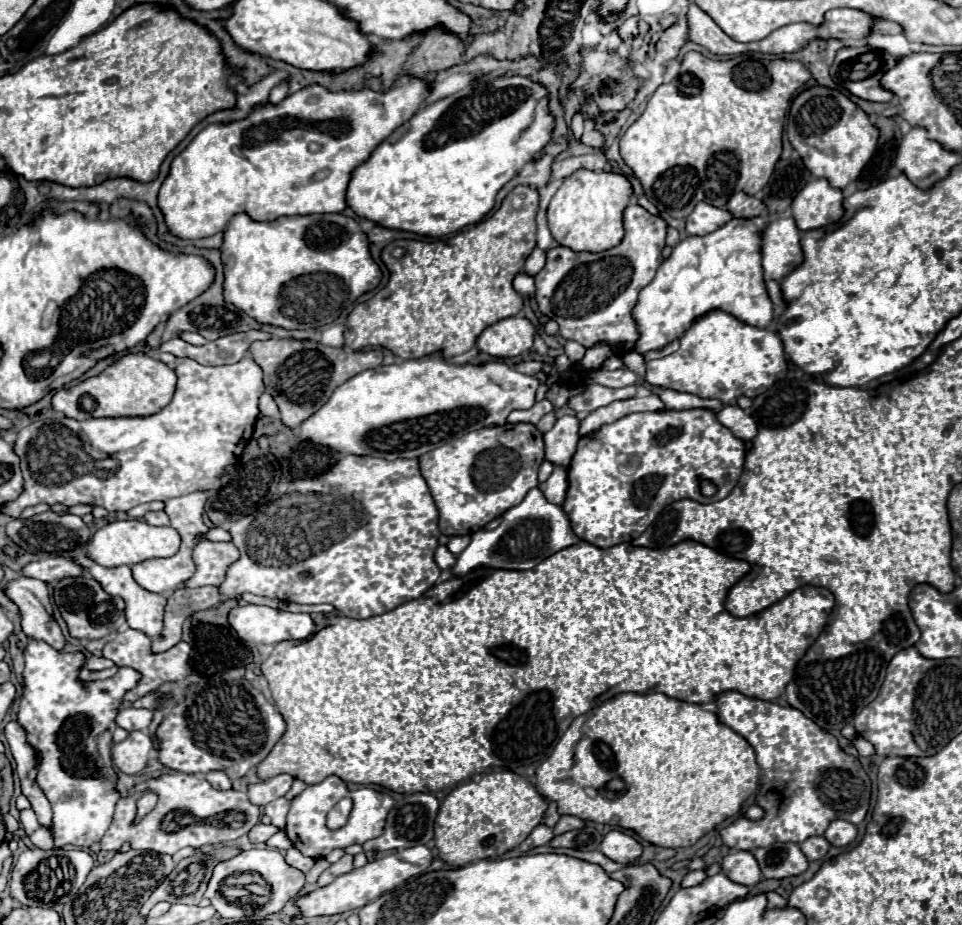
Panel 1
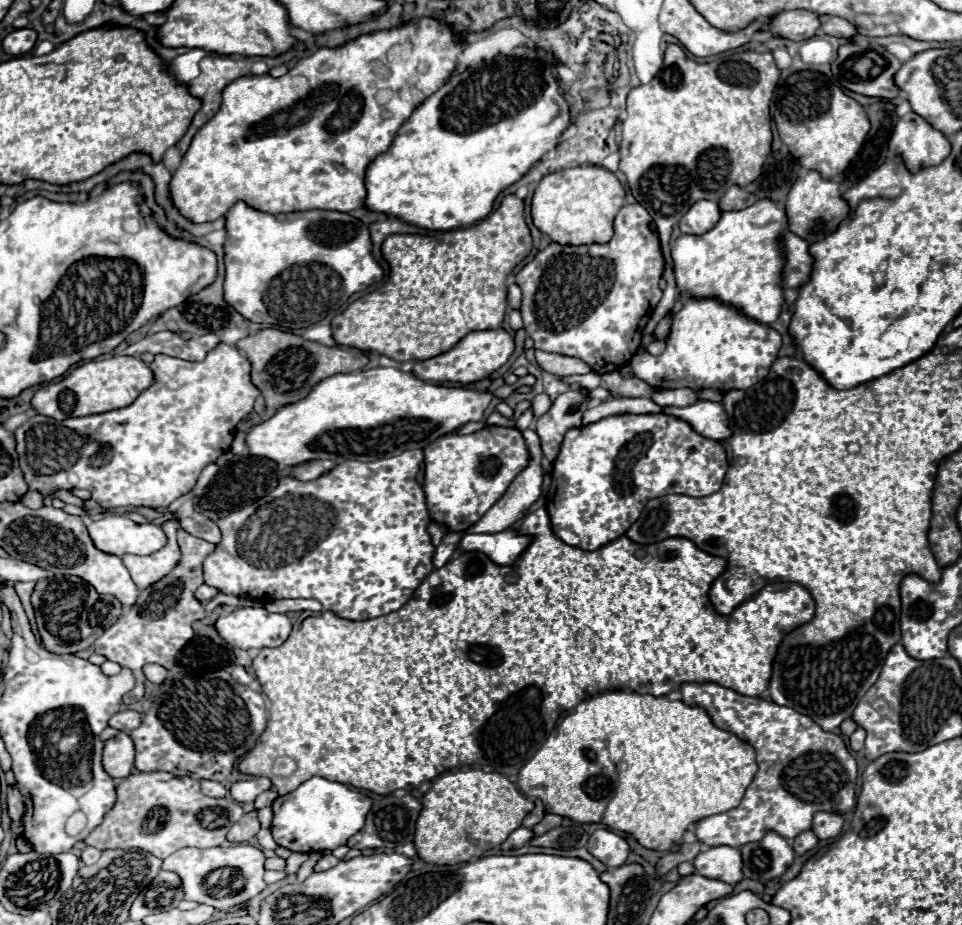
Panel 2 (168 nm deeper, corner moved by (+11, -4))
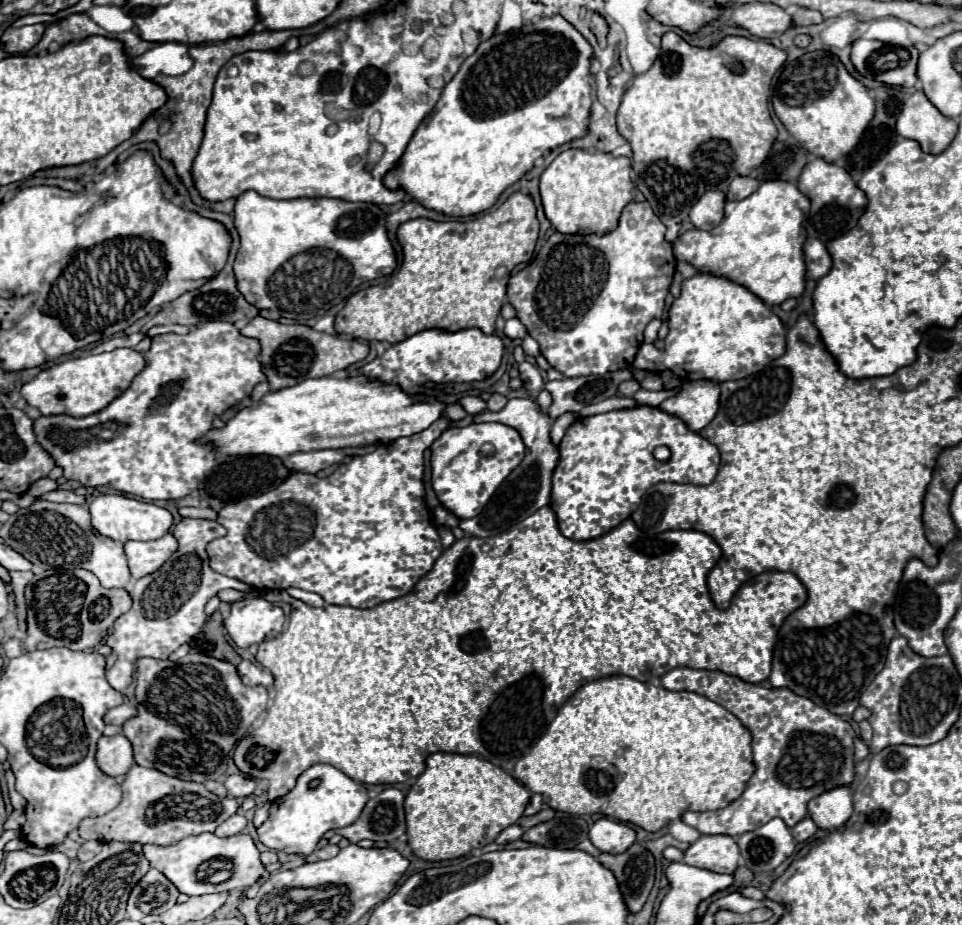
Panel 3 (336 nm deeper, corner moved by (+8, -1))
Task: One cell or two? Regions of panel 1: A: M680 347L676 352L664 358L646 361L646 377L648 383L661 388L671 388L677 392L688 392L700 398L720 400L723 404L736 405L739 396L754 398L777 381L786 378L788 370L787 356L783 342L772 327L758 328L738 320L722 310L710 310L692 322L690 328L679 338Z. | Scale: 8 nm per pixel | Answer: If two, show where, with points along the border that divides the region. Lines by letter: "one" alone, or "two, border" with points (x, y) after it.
A: one

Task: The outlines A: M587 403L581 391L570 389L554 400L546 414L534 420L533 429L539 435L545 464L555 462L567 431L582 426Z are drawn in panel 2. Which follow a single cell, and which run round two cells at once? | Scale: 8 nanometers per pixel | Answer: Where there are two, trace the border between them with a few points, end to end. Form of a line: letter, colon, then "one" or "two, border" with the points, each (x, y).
A: one

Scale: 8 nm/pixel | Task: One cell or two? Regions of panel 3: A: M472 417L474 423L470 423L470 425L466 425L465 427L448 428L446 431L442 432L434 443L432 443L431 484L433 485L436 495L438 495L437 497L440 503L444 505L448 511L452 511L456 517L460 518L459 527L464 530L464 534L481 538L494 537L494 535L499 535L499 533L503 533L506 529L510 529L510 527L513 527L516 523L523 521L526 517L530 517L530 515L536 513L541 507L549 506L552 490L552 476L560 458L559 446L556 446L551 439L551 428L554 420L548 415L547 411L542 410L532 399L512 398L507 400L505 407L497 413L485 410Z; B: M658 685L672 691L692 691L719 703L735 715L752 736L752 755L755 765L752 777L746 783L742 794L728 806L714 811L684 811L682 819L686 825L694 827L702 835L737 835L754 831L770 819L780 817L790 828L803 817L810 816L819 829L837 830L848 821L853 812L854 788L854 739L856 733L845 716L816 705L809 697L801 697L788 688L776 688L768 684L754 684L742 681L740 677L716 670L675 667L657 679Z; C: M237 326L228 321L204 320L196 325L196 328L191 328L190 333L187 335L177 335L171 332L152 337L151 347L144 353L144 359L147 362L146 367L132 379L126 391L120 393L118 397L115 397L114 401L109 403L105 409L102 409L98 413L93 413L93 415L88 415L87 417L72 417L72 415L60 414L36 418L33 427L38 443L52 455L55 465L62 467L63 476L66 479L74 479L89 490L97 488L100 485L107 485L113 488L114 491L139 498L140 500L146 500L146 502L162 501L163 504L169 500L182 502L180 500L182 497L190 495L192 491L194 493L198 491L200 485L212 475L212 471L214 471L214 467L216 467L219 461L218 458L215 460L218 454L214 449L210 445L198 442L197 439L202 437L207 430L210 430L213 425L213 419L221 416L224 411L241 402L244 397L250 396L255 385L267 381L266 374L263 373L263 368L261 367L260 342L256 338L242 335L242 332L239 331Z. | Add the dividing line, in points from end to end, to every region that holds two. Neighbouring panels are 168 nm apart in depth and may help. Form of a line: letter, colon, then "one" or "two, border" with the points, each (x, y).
A: two, border (474, 422), (499, 421), (511, 425), (521, 436), (524, 454), (479, 513), (460, 520)
B: two, border (853, 783), (837, 784), (818, 793), (806, 804), (807, 815)
C: one

